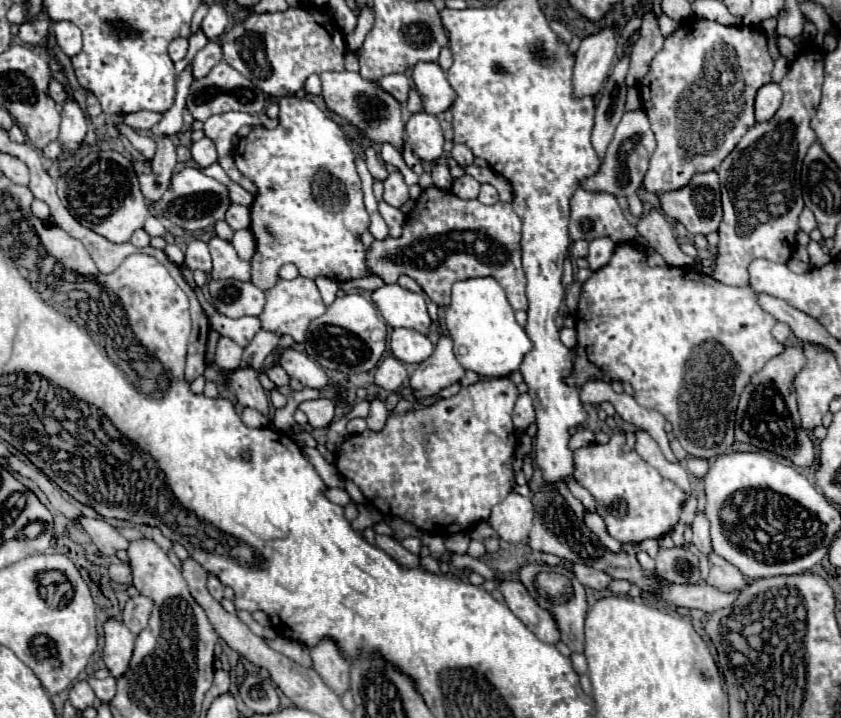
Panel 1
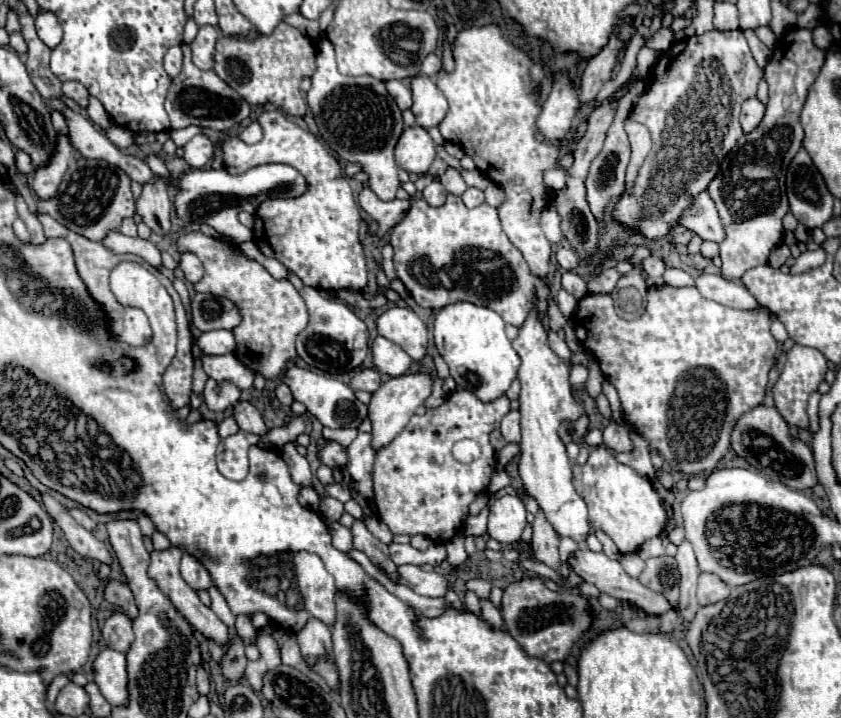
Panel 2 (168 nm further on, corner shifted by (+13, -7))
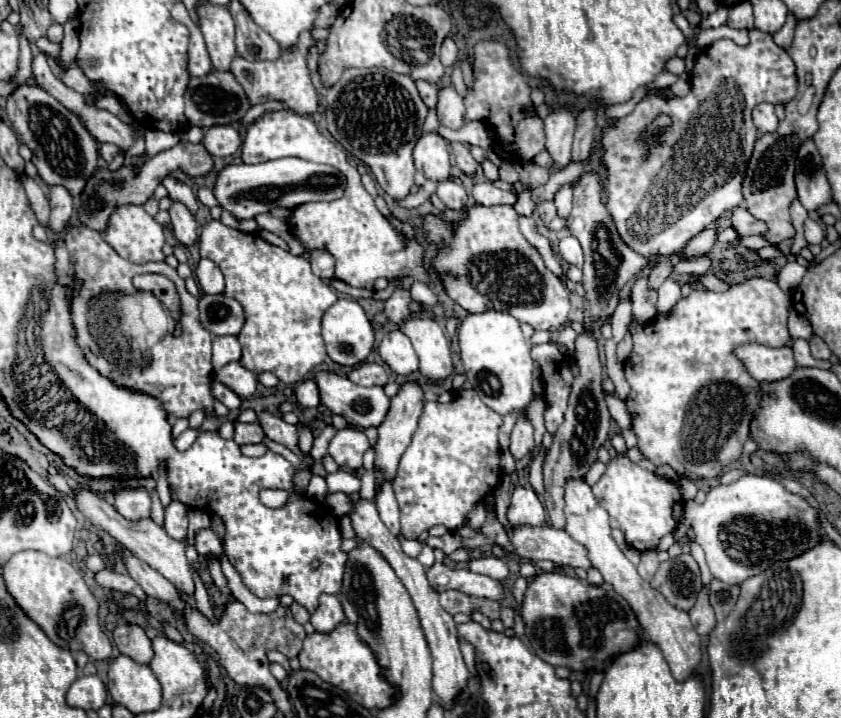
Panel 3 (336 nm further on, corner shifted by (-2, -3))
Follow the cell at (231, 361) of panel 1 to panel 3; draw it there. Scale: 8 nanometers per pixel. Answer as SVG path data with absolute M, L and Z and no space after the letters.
M238 360L228 362L226 366L222 366L216 374L214 380L226 384L230 390L234 390L240 398L248 398L256 392L258 386L258 374L244 368Z

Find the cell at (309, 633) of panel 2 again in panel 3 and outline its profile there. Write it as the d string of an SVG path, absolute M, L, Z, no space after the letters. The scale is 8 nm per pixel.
M320 596L320 606L318 610L310 616L310 624L316 628L316 632L320 634L330 634L338 624L342 624L346 620L340 600L336 596Z

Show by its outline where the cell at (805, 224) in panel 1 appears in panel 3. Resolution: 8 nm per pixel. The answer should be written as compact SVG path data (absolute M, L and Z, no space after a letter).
M794 200L794 202L792 202L792 222L794 222L794 228L796 228L798 236L802 236L802 222L804 222L806 218L808 218L806 208L804 208L798 200Z

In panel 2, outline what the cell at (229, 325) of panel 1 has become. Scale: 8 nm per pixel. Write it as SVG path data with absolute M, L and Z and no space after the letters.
M211 330L203 332L201 338L197 338L197 346L203 354L233 354L235 352L235 338L231 330Z

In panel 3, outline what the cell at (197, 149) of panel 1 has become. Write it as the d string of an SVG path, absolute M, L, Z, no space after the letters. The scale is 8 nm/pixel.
M212 126L206 130L202 144L210 156L230 156L238 150L242 140L232 126Z

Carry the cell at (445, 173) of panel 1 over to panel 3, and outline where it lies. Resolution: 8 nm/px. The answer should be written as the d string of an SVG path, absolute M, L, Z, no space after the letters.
M442 180L438 184L436 194L444 202L444 206L452 208L452 210L462 210L468 204L466 190L462 188L460 182L454 182L454 180Z

